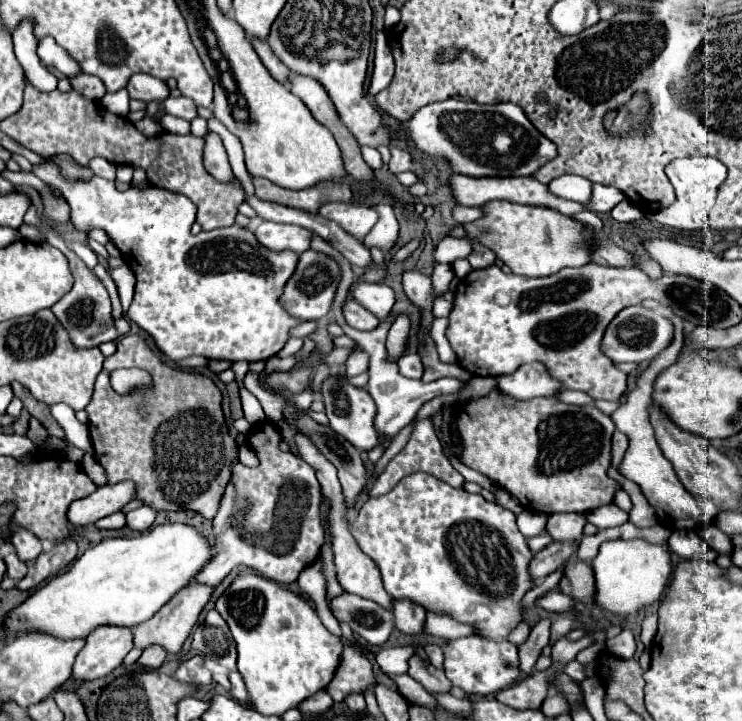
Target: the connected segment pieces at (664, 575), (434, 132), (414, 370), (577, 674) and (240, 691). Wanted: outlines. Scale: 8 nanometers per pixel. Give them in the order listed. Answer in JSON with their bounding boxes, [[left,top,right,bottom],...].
[[593,540,671,618],[401,98,557,178],[399,352,423,380],[562,660,586,682],[229,672,247,704]]

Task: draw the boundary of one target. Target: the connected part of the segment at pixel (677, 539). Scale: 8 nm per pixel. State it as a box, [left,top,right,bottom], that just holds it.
[669,530,717,562]

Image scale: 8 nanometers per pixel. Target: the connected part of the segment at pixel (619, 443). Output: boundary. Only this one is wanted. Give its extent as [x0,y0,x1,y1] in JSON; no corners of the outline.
[613,430,629,468]

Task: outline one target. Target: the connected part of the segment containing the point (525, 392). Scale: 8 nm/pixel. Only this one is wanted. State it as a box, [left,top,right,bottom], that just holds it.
[497,362,561,400]

